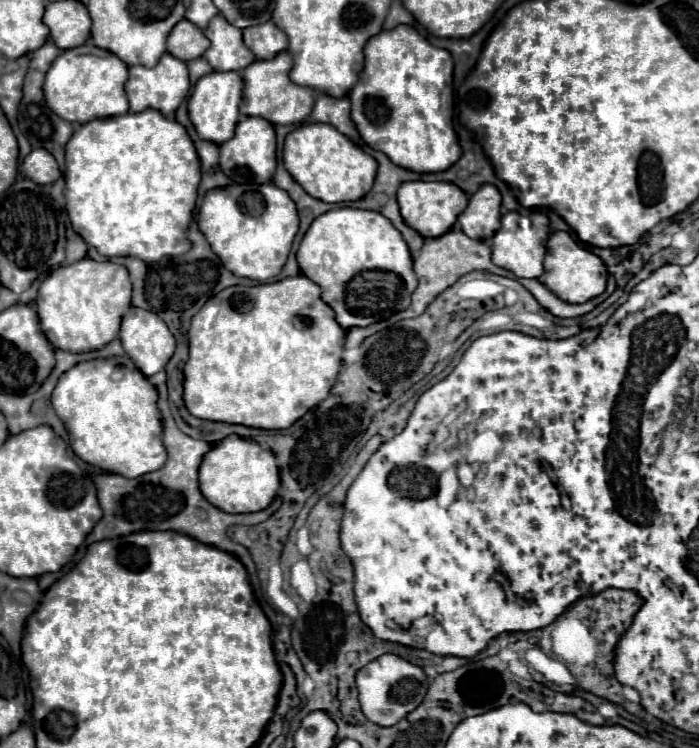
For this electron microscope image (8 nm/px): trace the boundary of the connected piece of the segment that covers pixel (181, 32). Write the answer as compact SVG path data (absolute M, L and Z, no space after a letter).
M182 19L168 35L168 53L178 57L180 61L202 57L208 45L210 41L204 37L204 33L186 19Z

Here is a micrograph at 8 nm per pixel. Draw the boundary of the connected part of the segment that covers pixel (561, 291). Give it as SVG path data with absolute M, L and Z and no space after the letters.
M556 231L550 235L548 245L546 245L546 259L544 259L544 269L546 273L540 277L540 281L554 293L558 295L558 299L570 303L570 305L578 305L578 303L586 303L598 295L604 293L606 289L606 279L608 279L608 271L606 265L602 263L602 259L598 255L594 255L592 251L584 249L578 241L572 239L570 233L566 231Z

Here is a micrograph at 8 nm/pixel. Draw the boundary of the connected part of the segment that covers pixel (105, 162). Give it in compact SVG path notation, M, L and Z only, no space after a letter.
M156 109L94 119L74 131L65 146L65 160L64 195L68 217L74 231L88 245L96 247L98 253L106 257L130 255L146 263L156 263L162 257L182 255L190 249L186 229L196 205L200 163L184 125L164 117Z

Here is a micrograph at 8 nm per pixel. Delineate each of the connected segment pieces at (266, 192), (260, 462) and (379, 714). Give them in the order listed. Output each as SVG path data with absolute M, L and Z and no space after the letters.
M274 183L228 185L210 189L198 211L198 229L204 233L222 265L238 277L268 281L276 277L292 249L298 233L296 203Z
M228 435L204 455L198 469L202 495L218 509L226 513L254 513L266 509L280 487L278 467L274 463L272 451L262 449L256 441L242 439L238 435Z
M392 653L380 655L378 659L362 667L356 675L356 687L360 693L360 705L364 715L372 723L378 723L382 727L398 723L402 717L406 717L410 711L414 711L414 707L418 707L424 701L424 695L428 693L426 681L428 677L422 667L412 665L410 661Z

